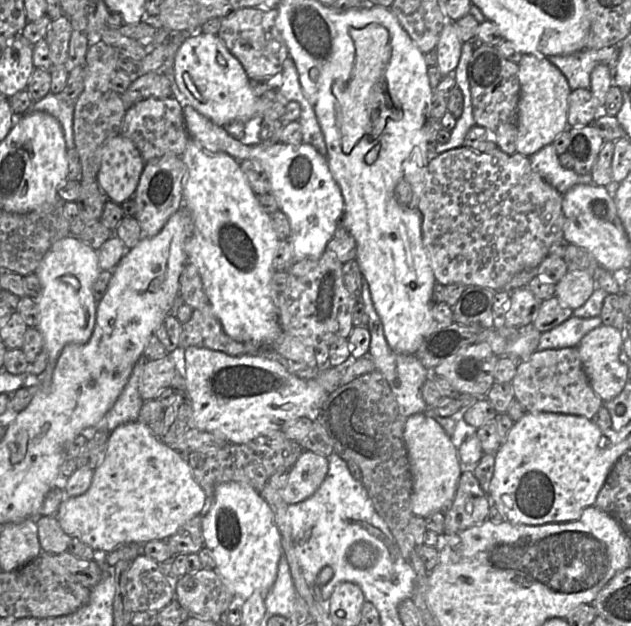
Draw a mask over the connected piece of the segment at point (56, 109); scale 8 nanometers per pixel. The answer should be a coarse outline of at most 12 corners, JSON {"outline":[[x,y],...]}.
{"outline":[[49,92],[27,112],[45,111],[61,124],[67,149],[75,146],[73,112],[76,100]]}

